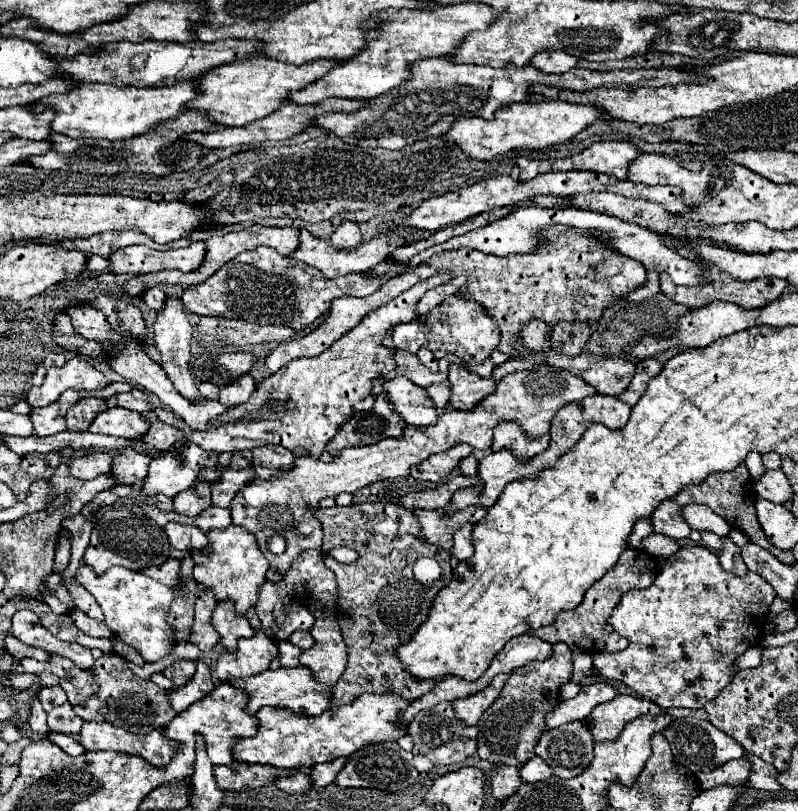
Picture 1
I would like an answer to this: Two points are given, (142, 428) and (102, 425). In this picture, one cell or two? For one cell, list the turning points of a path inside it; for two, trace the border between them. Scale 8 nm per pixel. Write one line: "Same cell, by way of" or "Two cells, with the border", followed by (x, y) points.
Same cell, by way of (127, 419), (119, 429)

